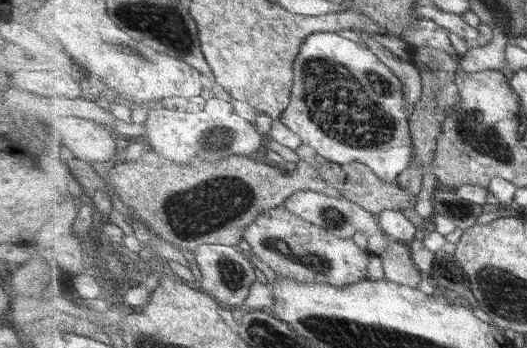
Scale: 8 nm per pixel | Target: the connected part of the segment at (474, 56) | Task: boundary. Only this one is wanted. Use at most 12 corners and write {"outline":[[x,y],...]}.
{"outline":[[496,32],[487,47],[465,40],[469,50],[459,59],[474,73],[506,67],[510,36]]}

